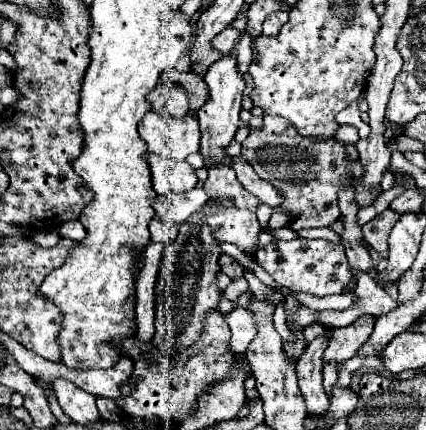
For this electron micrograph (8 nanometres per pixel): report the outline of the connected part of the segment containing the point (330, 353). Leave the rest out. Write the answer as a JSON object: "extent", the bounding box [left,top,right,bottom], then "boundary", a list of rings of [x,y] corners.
{"extent":[323,319,375,395],"boundary":[[[357,319],[353,325],[347,327],[339,327],[323,355],[325,359],[325,369],[323,369],[323,387],[327,391],[327,395],[331,395],[331,387],[337,381],[337,365],[343,363],[345,359],[351,359],[359,347],[369,339],[371,335],[371,327],[375,325],[375,321],[363,321]]]}

